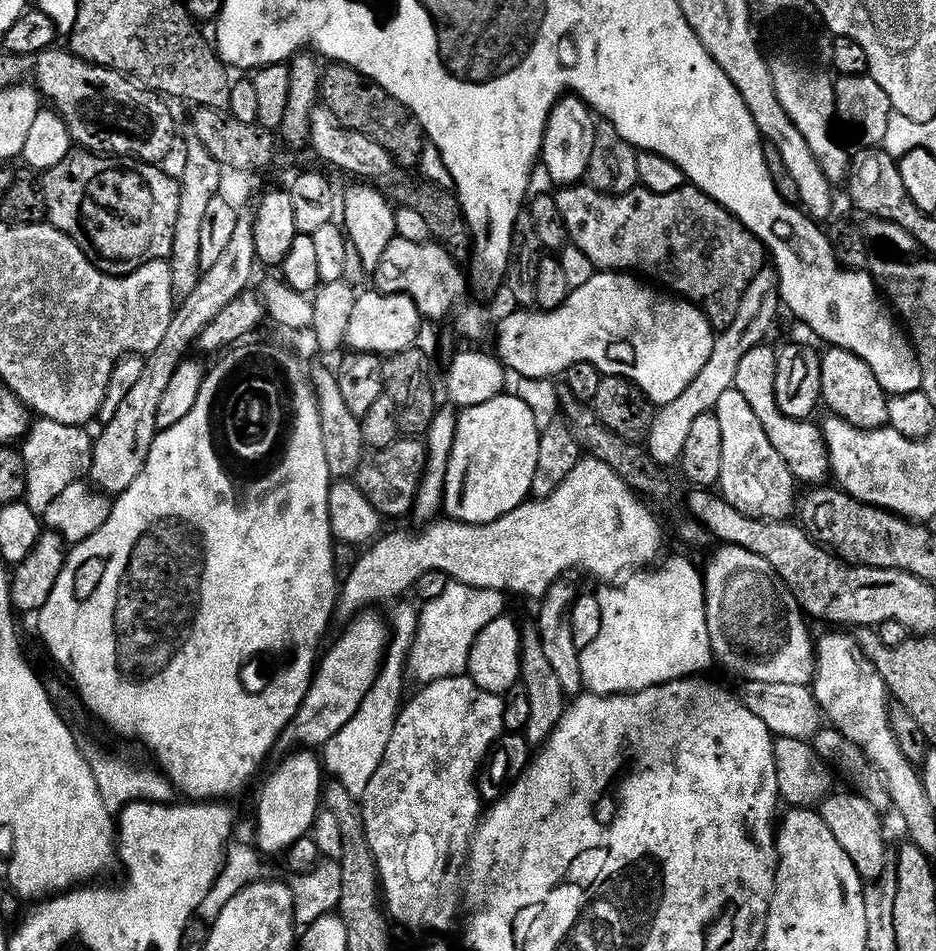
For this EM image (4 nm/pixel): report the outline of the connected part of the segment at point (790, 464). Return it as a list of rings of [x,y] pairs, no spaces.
[[[762,343],[738,365],[735,387],[742,398],[746,398],[750,410],[754,410],[758,422],[762,422],[762,430],[766,430],[766,438],[770,438],[770,446],[778,450],[782,462],[791,470],[793,476],[801,485],[816,484],[819,480],[829,479],[830,461],[828,458],[828,444],[824,441],[824,433],[808,420],[791,420],[783,416],[778,406],[776,397],[776,358],[777,349],[768,348],[767,343]]]

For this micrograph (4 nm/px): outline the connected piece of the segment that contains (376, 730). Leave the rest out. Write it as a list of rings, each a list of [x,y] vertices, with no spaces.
[[[415,623],[400,624],[397,626],[396,632],[394,628],[390,636],[390,643],[386,649],[386,655],[380,674],[377,676],[374,686],[366,694],[362,706],[358,706],[358,714],[354,714],[354,718],[350,718],[350,722],[346,722],[346,726],[342,726],[342,730],[338,730],[338,734],[334,734],[334,738],[330,738],[330,742],[325,744],[322,749],[323,767],[327,769],[327,771],[329,768],[329,770],[332,771],[329,773],[331,773],[335,779],[346,782],[346,790],[353,798],[363,797],[366,786],[370,786],[370,778],[374,778],[375,771],[378,770],[378,766],[386,754],[386,746],[390,742],[390,734],[394,734],[396,717],[400,715],[402,701],[405,699],[404,672],[406,676],[406,661],[408,659],[408,653],[412,650],[412,639],[415,636]]]

